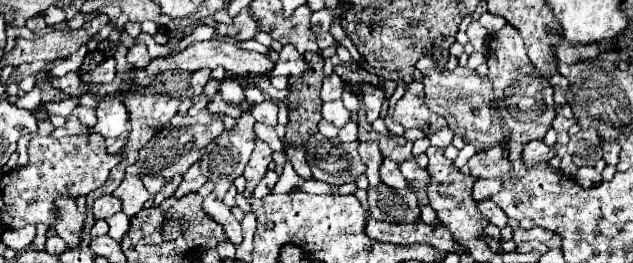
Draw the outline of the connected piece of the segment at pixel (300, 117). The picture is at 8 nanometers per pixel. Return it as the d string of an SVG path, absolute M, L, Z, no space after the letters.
M306 53L304 61L308 63L308 71L304 71L302 75L290 75L288 77L288 125L286 125L286 137L284 137L284 153L288 157L288 161L292 163L294 171L298 173L298 177L302 179L312 179L310 167L306 163L306 143L312 135L318 133L318 121L320 117L320 109L322 109L322 99L320 99L320 83L324 79L322 67L324 61L320 57L320 53Z

